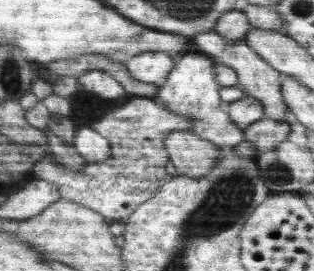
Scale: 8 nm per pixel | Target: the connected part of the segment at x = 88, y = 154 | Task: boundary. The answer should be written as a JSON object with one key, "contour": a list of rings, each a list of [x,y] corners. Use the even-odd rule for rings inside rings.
{"contour":[[[81,126],[75,133],[73,147],[88,163],[99,163],[111,157],[112,144],[107,137],[97,133],[92,127]]]}

